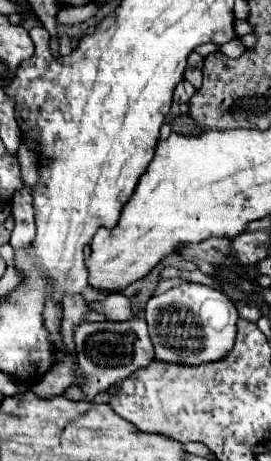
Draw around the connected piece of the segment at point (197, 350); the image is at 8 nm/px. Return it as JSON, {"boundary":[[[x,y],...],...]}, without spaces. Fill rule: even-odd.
{"boundary":[[[180,283],[162,295],[150,297],[144,313],[156,359],[172,363],[206,363],[222,359],[232,349],[238,311],[232,299],[218,289],[196,283]]]}

